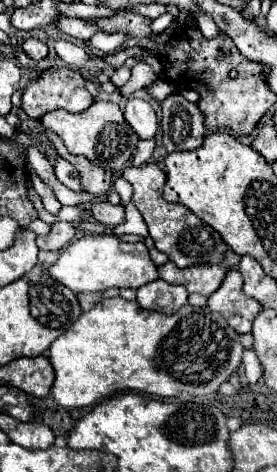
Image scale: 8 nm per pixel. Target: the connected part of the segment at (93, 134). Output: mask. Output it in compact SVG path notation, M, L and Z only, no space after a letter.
M94 102L88 110L80 114L70 114L66 110L52 110L44 118L40 118L40 124L58 134L70 154L82 154L90 158L94 164L110 168L114 172L120 172L136 152L138 136L126 124L120 106L112 102Z

